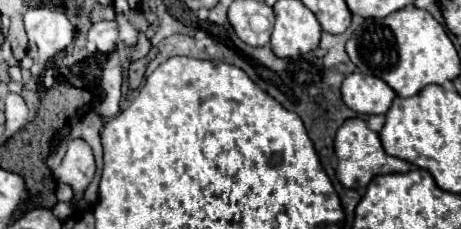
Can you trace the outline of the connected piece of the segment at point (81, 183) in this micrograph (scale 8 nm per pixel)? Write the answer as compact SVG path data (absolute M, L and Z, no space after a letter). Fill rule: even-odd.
M74 137L68 141L68 151L60 167L54 171L54 177L56 181L70 185L78 193L90 185L94 171L96 167L94 167L94 155L90 145L84 139Z

